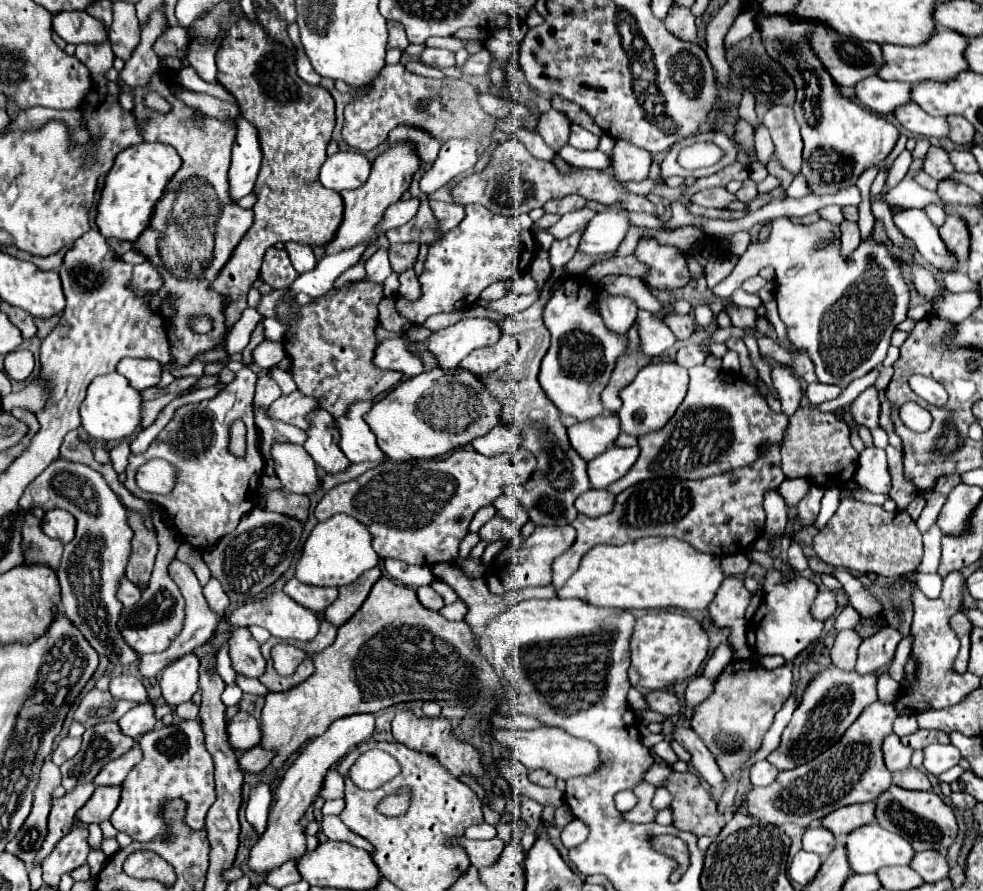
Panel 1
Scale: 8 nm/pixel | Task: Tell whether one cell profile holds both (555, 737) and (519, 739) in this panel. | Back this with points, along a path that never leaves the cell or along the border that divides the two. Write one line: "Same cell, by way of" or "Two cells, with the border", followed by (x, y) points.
Same cell, by way of (520, 742)

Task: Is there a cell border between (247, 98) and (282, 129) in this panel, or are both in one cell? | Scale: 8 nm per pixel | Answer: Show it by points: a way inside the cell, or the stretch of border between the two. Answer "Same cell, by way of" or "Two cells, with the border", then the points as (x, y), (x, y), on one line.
Same cell, by way of (255, 97), (259, 108), (265, 123)

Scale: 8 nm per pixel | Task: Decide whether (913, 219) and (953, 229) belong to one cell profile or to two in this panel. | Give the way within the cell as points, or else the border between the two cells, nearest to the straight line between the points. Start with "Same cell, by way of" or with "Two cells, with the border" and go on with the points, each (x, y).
Two cells, with the border (938, 229), (940, 238), (945, 242), (949, 251), (956, 256), (957, 264)

